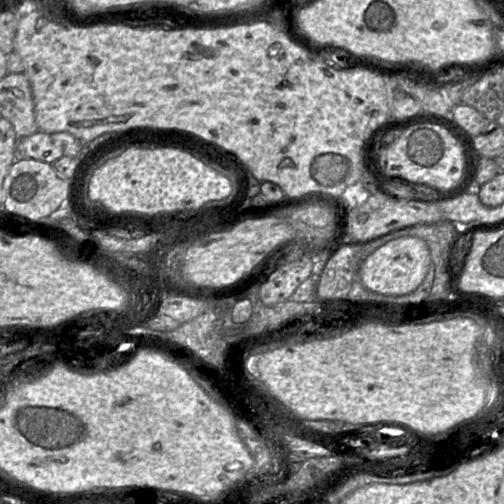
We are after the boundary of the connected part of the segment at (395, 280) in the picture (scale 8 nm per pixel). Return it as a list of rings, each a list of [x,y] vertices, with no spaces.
[[[401,236],[382,244],[362,264],[359,278],[369,290],[384,295],[404,295],[423,282],[431,267],[427,243],[419,236]]]

